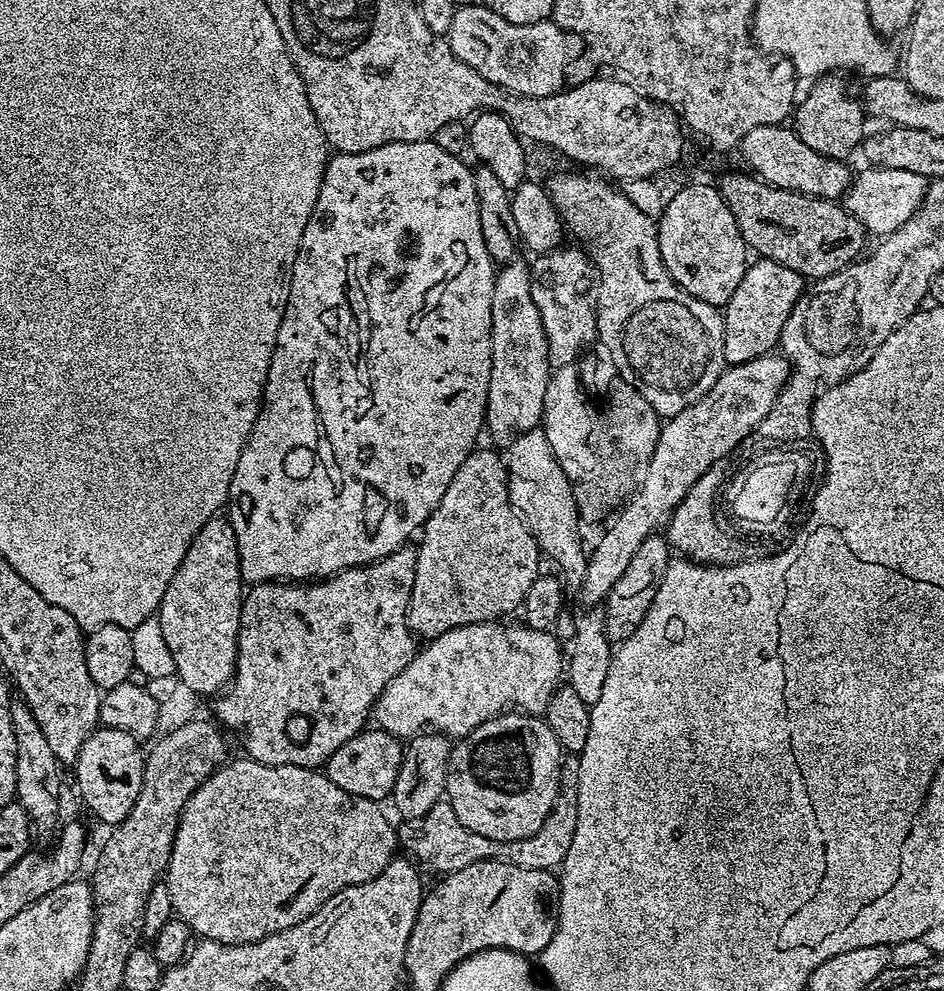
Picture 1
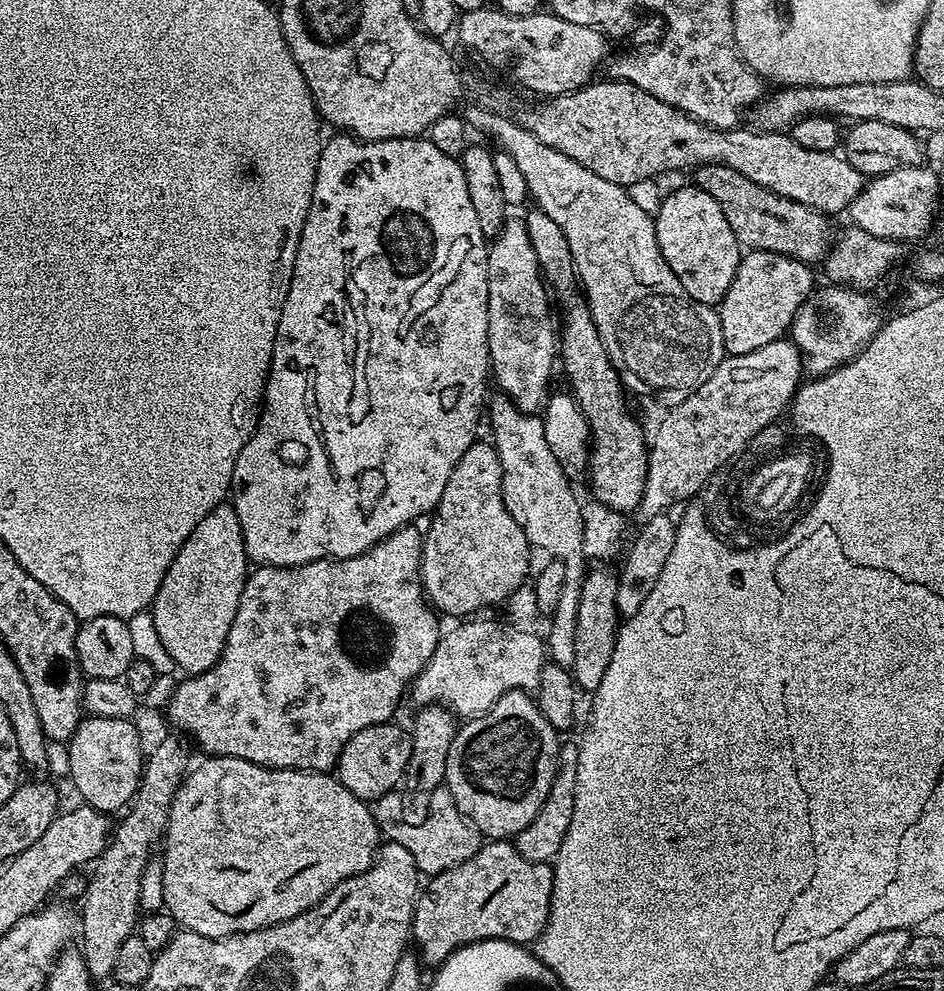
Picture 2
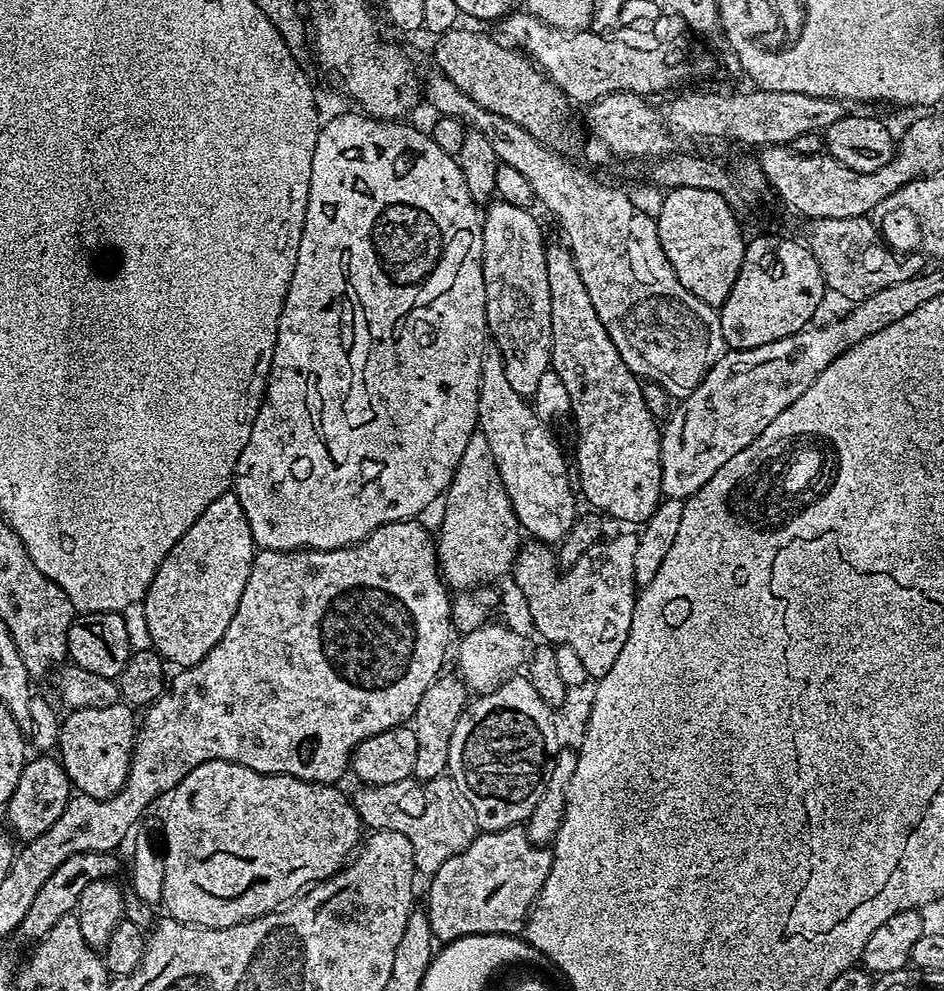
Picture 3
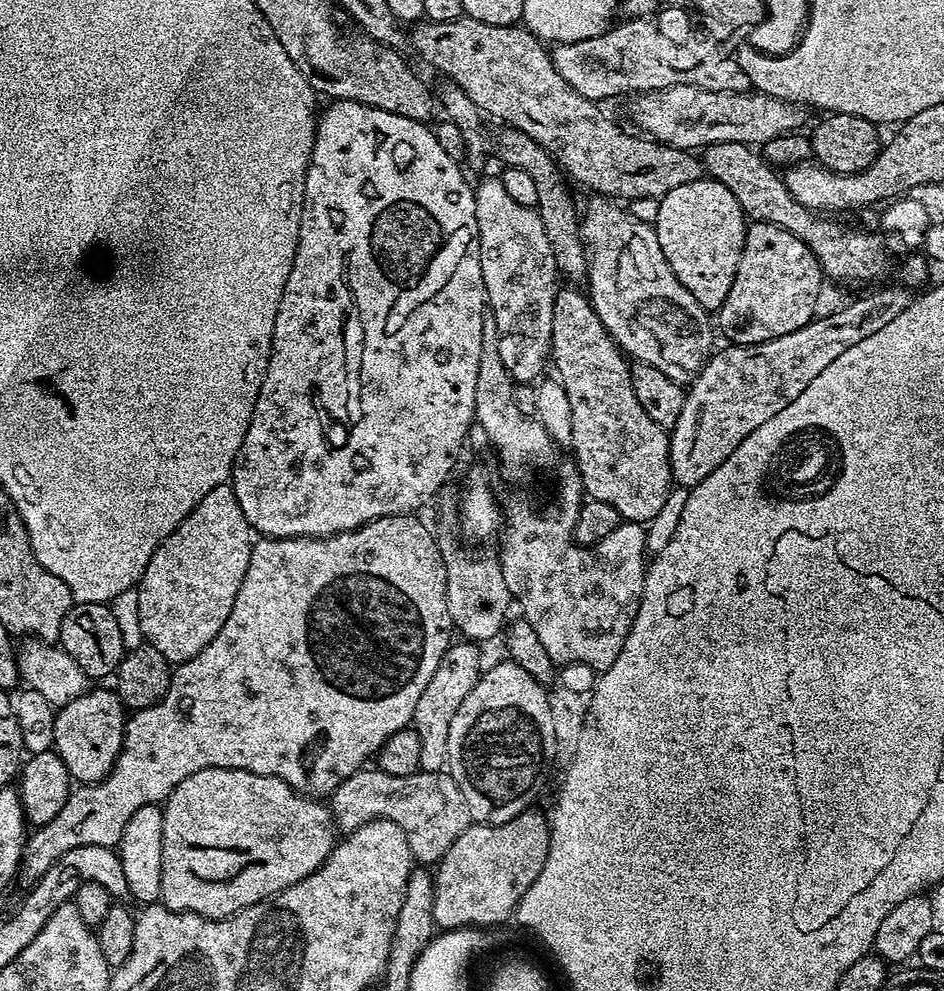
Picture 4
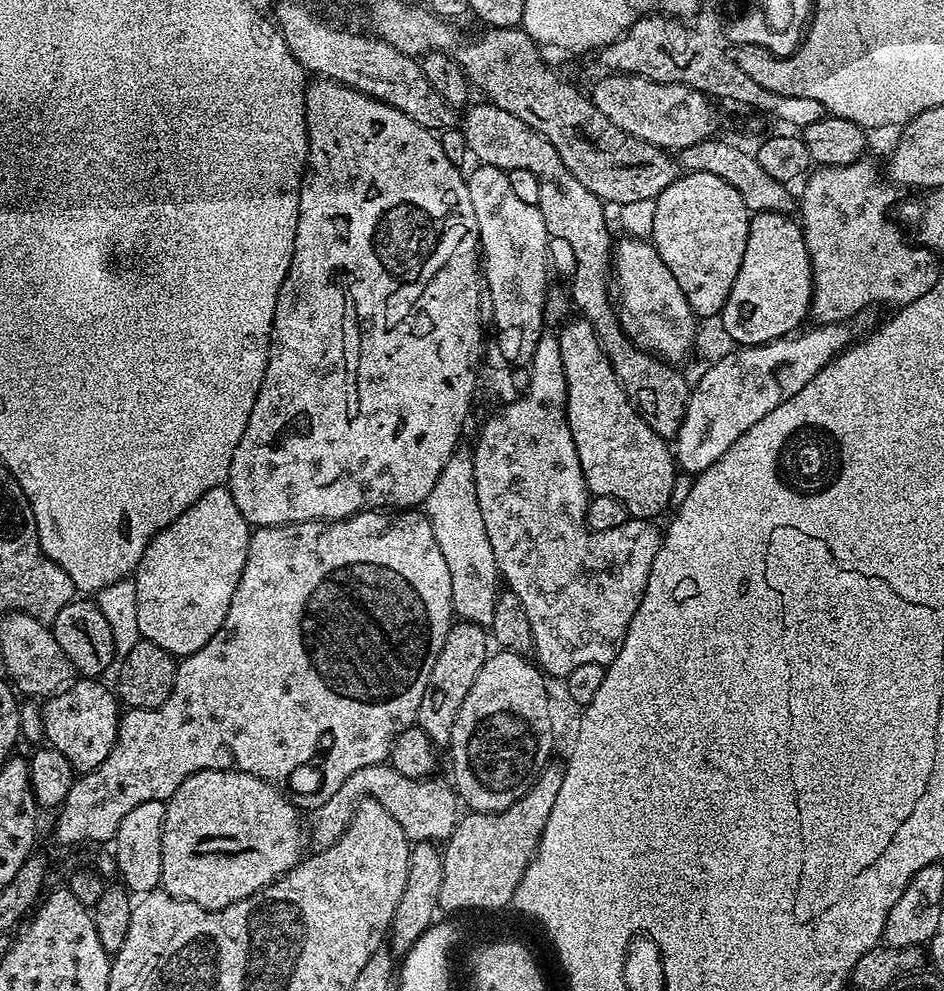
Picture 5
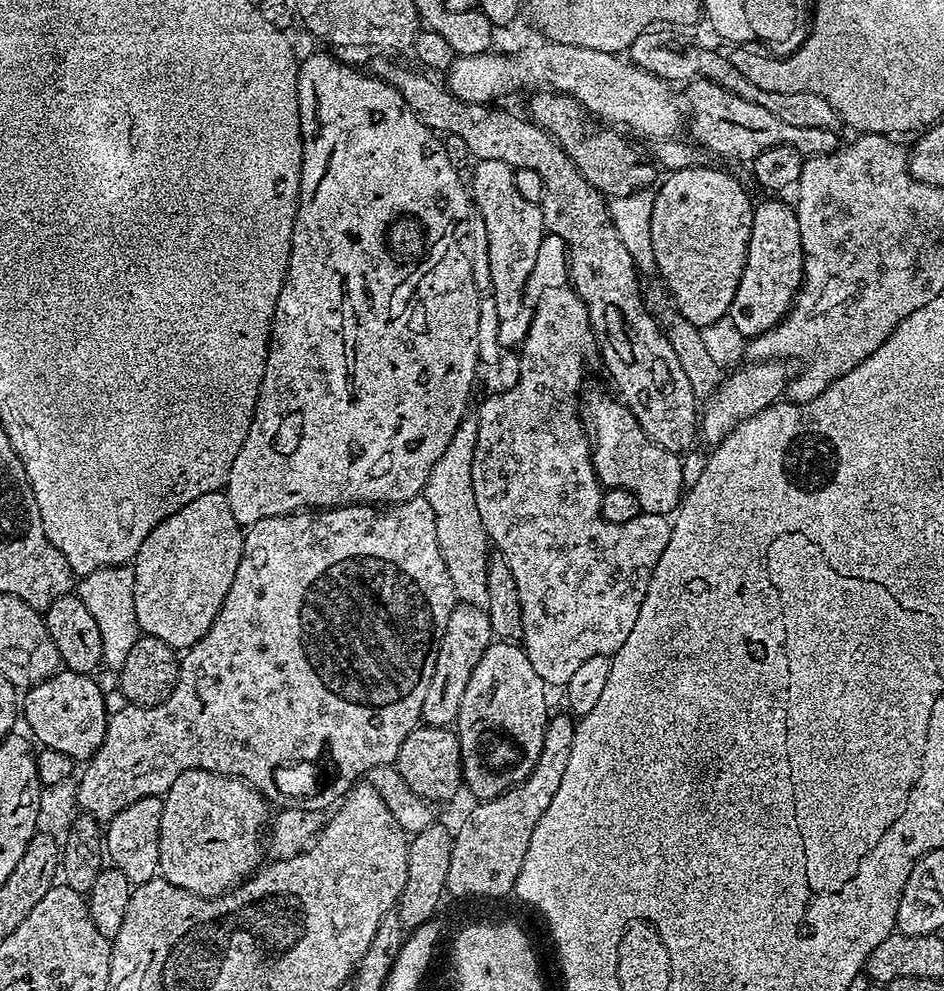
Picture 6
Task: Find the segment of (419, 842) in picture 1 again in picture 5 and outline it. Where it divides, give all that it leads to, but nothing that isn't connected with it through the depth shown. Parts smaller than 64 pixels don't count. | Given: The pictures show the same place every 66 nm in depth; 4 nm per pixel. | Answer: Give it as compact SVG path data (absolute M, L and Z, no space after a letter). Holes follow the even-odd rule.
M391 763L375 764L374 766L362 766L362 770L354 770L346 782L342 782L342 787L338 789L338 794L330 798L322 806L311 809L306 824L312 827L310 832L310 844L313 849L329 848L334 842L342 838L346 826L352 821L352 815L356 812L356 805L361 800L377 800L402 826L402 830L408 835L412 842L444 842L452 835L458 823L456 816L456 804L458 797L451 783L436 780L437 778L425 778L415 780L406 778L406 774L398 774L398 770L393 768Z

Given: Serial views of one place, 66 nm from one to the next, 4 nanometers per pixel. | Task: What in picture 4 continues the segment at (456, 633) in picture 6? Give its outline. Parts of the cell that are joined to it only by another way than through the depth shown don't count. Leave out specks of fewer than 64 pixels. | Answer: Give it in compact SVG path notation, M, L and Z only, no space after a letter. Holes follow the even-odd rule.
M453 643L442 654L438 662L438 670L434 670L430 682L426 682L426 690L422 690L422 698L418 698L418 706L414 706L411 727L415 728L420 739L420 771L443 772L448 762L450 746L450 721L458 714L458 706L462 706L466 694L474 690L480 681L482 665L480 652L475 643Z

